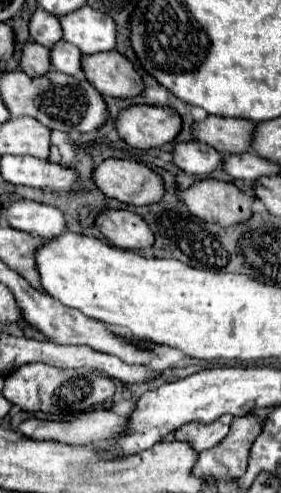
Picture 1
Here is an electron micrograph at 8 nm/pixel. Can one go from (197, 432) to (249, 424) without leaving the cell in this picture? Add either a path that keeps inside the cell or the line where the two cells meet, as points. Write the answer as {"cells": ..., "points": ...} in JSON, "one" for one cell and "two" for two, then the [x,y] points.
{"cells":"two","points":[[199,452],[214,448],[222,439],[226,438],[233,417]]}

